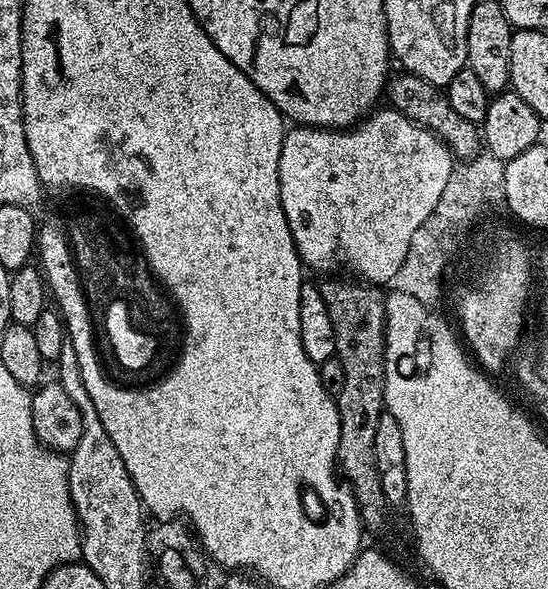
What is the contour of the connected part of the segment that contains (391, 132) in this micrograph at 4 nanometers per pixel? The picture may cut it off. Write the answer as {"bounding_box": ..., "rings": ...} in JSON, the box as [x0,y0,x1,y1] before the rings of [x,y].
{"bounding_box":[279,107,452,287],"rings":[[[390,107],[376,108],[358,125],[346,129],[288,128],[281,143],[279,194],[300,261],[308,270],[323,273],[319,275],[346,271],[376,287],[390,284],[405,261],[417,227],[437,207],[452,166],[451,152],[441,138]]]}

